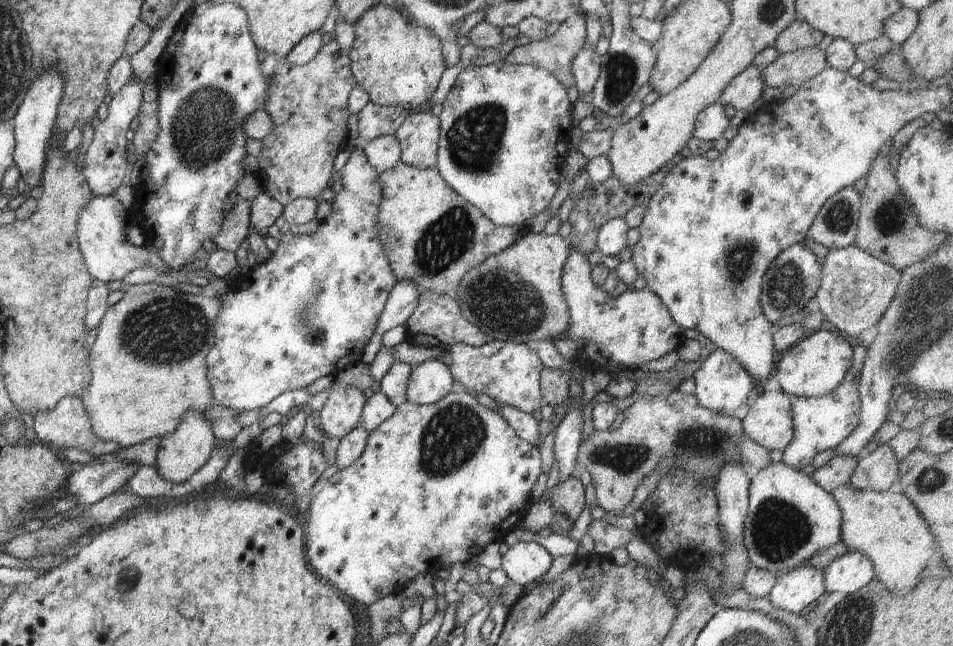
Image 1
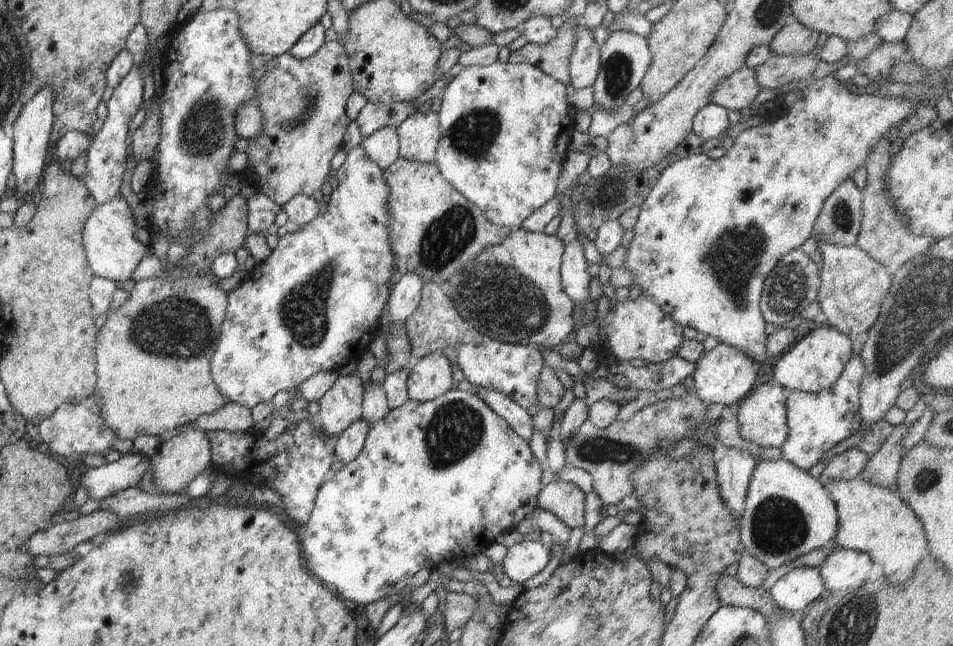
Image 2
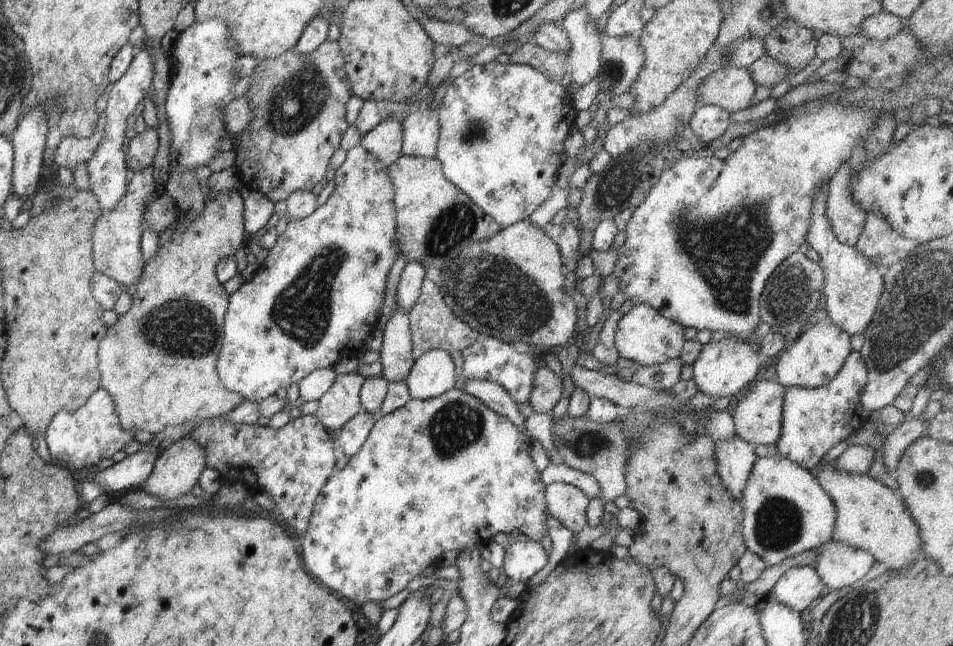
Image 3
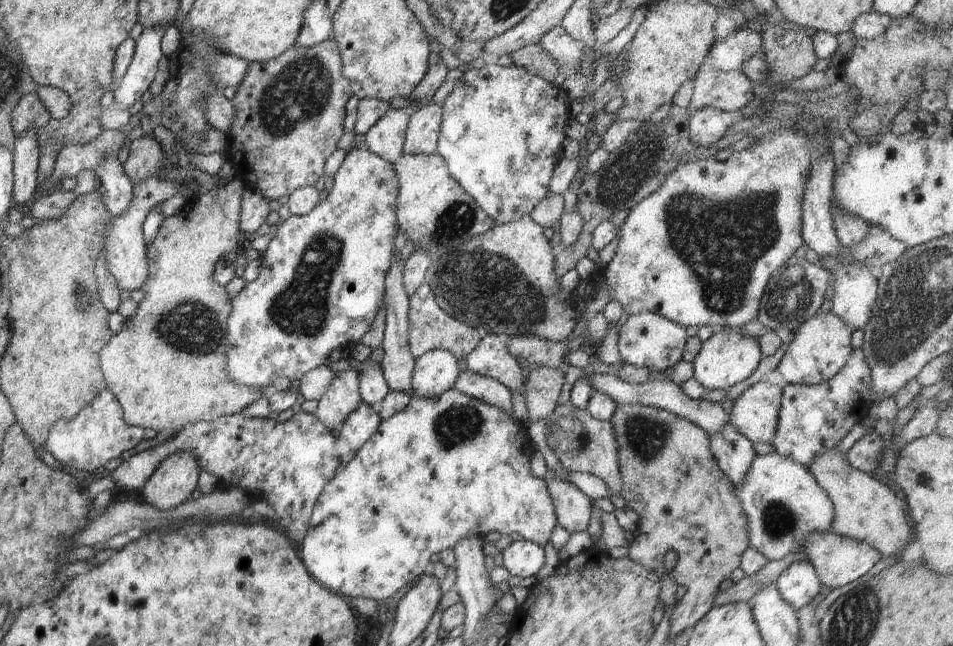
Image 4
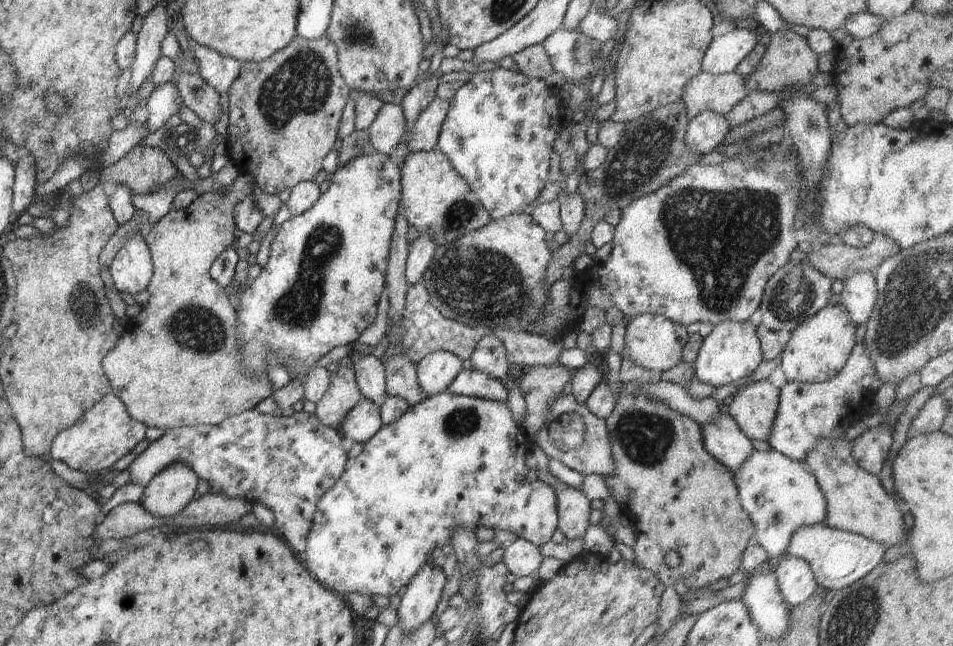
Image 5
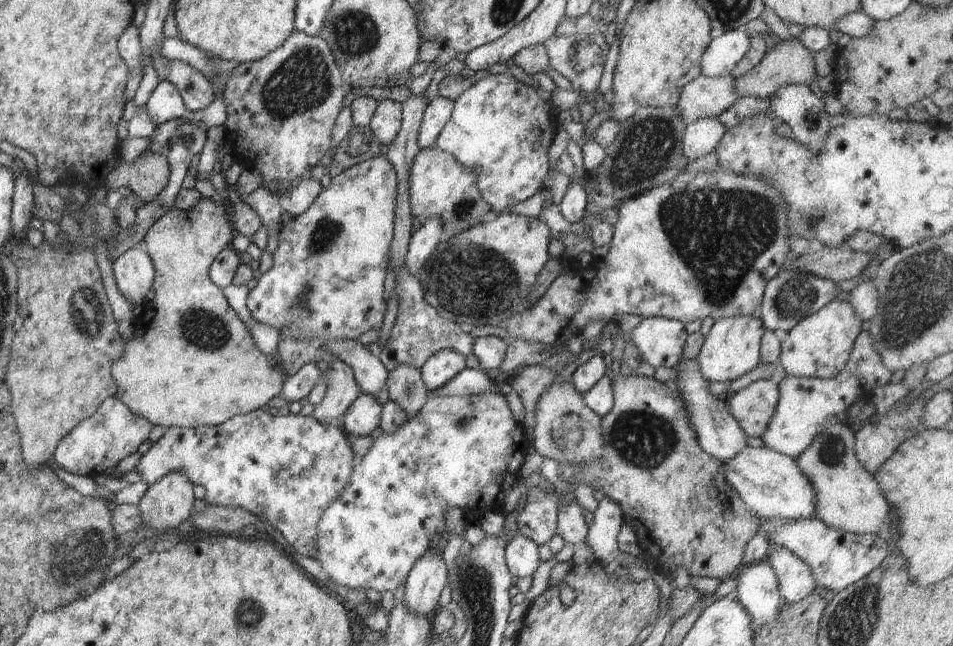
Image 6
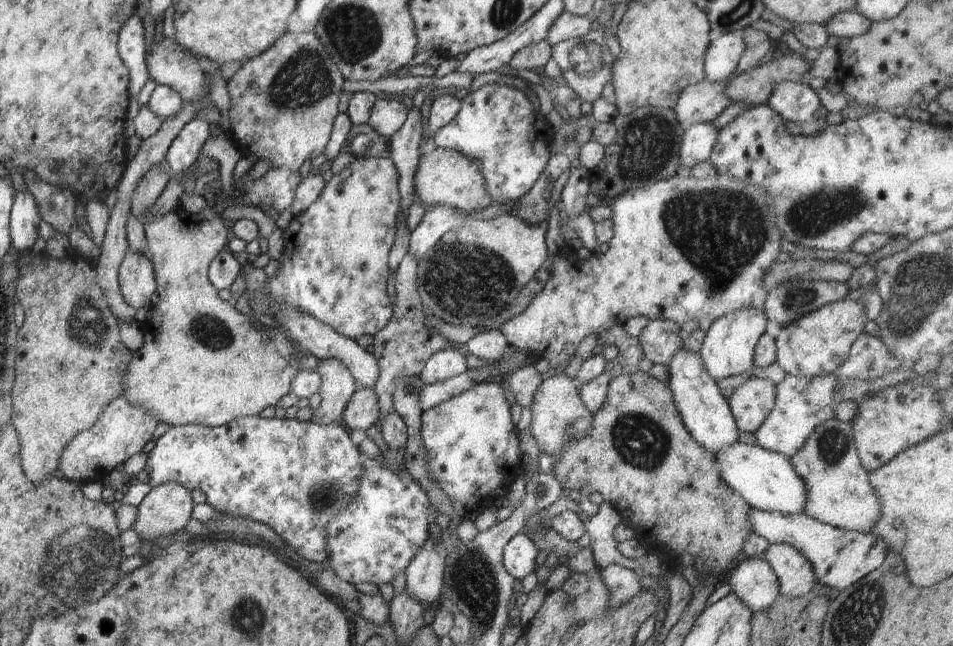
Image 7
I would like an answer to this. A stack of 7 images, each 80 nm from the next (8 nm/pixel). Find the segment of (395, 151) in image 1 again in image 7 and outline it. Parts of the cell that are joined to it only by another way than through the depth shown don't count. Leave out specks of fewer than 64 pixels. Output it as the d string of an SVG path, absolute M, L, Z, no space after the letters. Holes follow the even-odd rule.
M397 97L376 98L371 108L369 125L389 139L407 119L407 108Z

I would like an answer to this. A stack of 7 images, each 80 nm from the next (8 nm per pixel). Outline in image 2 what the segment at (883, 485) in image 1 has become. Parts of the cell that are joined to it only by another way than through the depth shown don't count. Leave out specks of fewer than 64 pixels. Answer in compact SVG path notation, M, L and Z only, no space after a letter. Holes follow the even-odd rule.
M902 424L894 428L893 434L886 439L876 454L869 455L861 479L872 486L889 488L896 482L902 456L902 438L906 438L910 426Z

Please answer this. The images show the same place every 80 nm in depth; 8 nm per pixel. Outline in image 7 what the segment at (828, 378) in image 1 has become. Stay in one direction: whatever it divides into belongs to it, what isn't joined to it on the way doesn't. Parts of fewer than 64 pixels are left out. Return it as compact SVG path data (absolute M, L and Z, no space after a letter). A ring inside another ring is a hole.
M860 300L831 302L800 315L788 324L780 326L780 333L774 337L775 362L787 375L811 377L835 373L849 357L849 350L868 322L865 304Z

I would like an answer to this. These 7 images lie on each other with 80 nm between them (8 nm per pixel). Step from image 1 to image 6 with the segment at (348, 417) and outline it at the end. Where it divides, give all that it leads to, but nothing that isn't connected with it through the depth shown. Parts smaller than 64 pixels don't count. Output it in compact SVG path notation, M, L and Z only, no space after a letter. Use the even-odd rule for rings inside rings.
M334 360L324 372L325 395L315 406L312 416L323 425L340 425L345 412L358 398L360 386L355 381L352 367L341 360Z

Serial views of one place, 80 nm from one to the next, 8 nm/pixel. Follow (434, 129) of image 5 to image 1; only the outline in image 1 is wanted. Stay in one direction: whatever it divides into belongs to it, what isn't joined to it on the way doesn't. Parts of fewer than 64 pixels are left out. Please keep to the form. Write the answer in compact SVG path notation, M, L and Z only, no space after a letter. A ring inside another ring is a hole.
M430 109L422 113L410 112L404 123L396 130L395 136L400 144L402 162L420 170L437 166L439 118L434 116Z

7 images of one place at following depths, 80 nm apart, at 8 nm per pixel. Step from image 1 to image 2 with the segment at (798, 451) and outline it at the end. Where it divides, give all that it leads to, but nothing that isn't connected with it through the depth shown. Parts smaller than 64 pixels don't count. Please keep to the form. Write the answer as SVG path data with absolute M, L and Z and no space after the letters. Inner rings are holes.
M853 355L845 366L843 376L832 386L832 389L822 390L818 394L806 394L802 391L787 392L786 411L790 432L781 448L782 457L801 470L810 470L821 460L824 452L850 438L862 424L859 391L866 370L860 355Z

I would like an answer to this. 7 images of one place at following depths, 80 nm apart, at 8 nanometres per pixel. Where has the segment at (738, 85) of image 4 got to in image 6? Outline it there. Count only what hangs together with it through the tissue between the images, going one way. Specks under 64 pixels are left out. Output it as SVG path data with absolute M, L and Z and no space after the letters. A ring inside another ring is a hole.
M731 74L725 77L707 77L700 75L689 82L681 90L681 97L677 102L680 116L684 124L698 119L716 119L739 99L735 91L734 79Z

